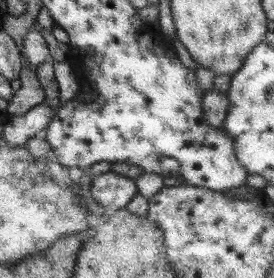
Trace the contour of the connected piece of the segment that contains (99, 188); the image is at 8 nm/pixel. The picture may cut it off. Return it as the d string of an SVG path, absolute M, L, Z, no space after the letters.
M111 171L95 176L90 191L99 205L104 208L113 207L115 210L125 208L139 192L135 180Z

